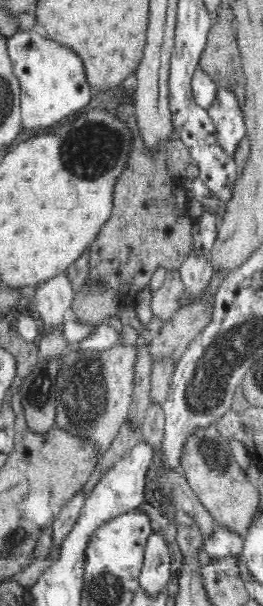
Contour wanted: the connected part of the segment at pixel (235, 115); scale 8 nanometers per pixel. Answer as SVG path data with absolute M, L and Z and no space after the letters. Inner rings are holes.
M217 86L216 97L207 109L216 126L217 143L229 155L234 156L240 141L247 136L242 104L236 94L224 86Z

